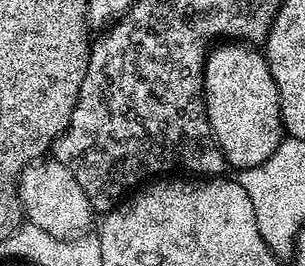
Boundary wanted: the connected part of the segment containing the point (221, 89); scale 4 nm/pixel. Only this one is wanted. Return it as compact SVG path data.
M220 42L204 64L204 105L225 161L236 170L262 166L285 139L280 95L263 51L244 42Z

